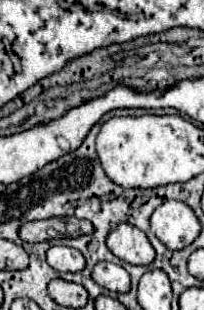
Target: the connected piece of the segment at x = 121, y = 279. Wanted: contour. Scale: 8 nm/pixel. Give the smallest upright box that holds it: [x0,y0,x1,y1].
[92,262,130,292]

